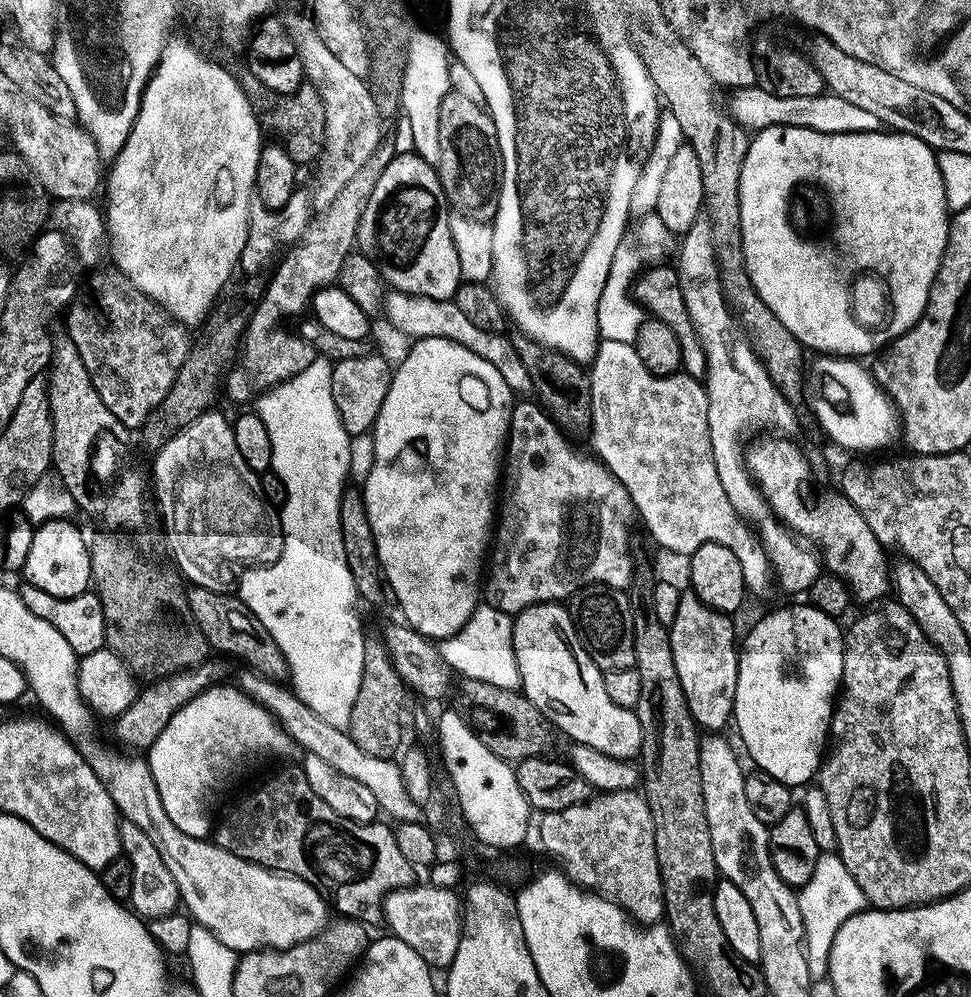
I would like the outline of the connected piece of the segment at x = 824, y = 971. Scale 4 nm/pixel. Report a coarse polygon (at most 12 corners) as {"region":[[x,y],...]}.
{"region":[[839,855],[799,893],[813,981],[828,980],[840,922],[865,911]]}

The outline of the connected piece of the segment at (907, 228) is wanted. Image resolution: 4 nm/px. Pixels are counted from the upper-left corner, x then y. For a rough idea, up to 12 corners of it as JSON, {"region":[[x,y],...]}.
{"region":[[765,128],[744,263],[805,349],[865,358],[948,249],[916,136]]}

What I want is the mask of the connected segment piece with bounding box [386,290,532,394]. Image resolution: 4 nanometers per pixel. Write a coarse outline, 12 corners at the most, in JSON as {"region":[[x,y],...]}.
{"region":[[389,291],[386,318],[413,341],[442,338],[532,392],[521,349],[452,300]]}

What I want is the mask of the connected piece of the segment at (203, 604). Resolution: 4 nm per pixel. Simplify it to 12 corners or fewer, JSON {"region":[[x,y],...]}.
{"region":[[189,587],[209,649],[289,679],[274,638],[232,594]]}

